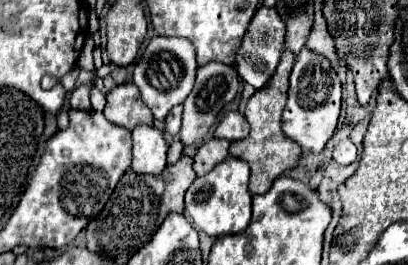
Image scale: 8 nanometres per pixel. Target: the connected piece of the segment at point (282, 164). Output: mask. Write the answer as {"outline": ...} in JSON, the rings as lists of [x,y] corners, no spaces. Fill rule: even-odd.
{"outline":[[[284,50],[274,78],[262,90],[256,90],[256,94],[246,104],[246,120],[250,124],[250,134],[244,140],[230,144],[230,156],[236,156],[236,158],[248,162],[248,166],[250,166],[248,190],[252,194],[268,192],[272,182],[276,178],[280,178],[284,172],[292,170],[298,164],[300,154],[302,154],[300,146],[290,142],[280,128],[280,116],[282,116],[284,104],[286,104],[286,90],[288,90],[288,78],[290,78],[292,66],[294,66],[294,56],[292,56],[292,52]]]}

